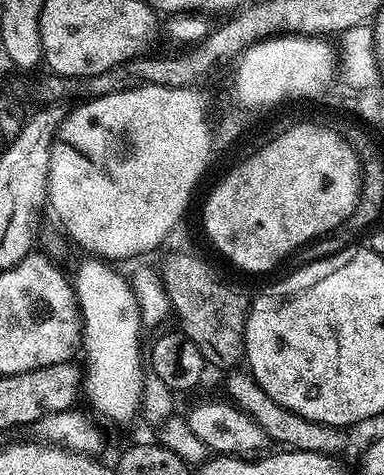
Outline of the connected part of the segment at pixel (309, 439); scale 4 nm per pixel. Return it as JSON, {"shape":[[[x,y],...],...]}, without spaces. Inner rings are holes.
{"shape":[[[242,371],[232,372],[227,381],[227,391],[232,396],[232,402],[245,413],[251,414],[256,422],[263,427],[272,442],[283,444],[280,446],[307,453],[328,453],[339,455],[347,445],[346,433],[342,428],[332,425],[319,424],[317,421],[307,420],[305,417],[297,416],[290,409],[285,409],[275,403],[258,387],[257,381],[252,374]]]}

